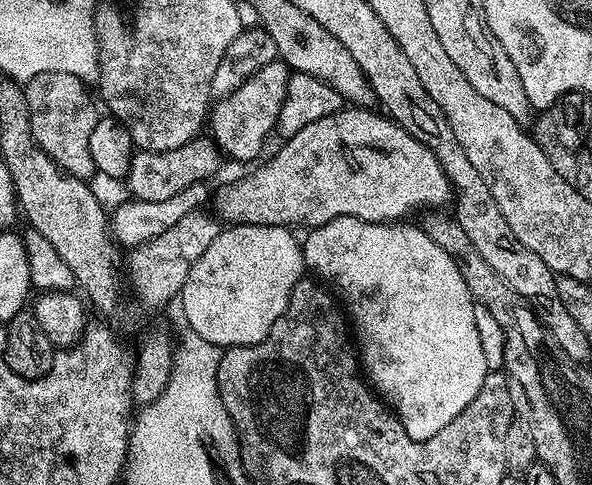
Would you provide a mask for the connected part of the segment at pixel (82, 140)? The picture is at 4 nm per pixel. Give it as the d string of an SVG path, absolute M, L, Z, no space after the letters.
M54 72L37 74L37 78L26 81L25 91L33 134L41 150L45 150L45 154L49 154L49 158L53 158L56 166L62 168L67 175L90 181L91 175L95 176L97 171L90 154L89 142L101 116L95 113L95 104L87 93L90 92L88 85L73 74Z

